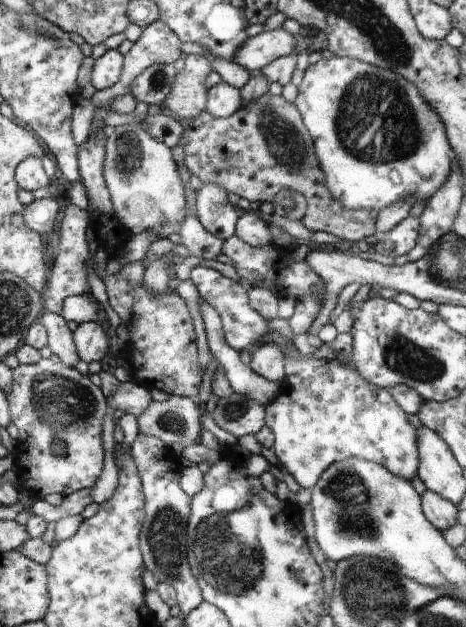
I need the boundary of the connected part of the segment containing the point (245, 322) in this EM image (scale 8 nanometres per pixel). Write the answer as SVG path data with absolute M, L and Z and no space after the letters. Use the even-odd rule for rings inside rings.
M196 266L192 268L190 278L196 285L198 292L210 306L216 308L223 324L223 331L226 342L230 348L234 348L239 353L248 348L248 346L258 346L264 338L272 338L272 343L278 346L278 350L286 352L286 342L288 337L280 334L279 331L270 328L270 321L264 320L249 303L247 290L238 282L223 276L222 273L206 266ZM282 338L282 344L280 344Z

